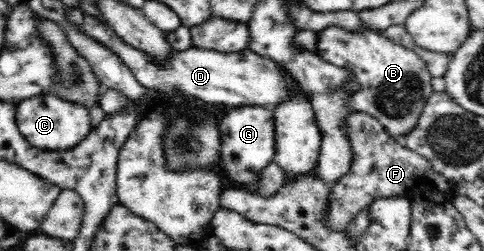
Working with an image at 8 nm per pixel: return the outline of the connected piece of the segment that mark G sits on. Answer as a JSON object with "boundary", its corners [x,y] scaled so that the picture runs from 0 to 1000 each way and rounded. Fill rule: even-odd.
{"boundary":[[[529,414],[481,422],[452,482],[457,522],[457,649],[467,697],[494,745],[521,745],[537,713],[533,689],[568,641],[566,462],[558,426]]]}

